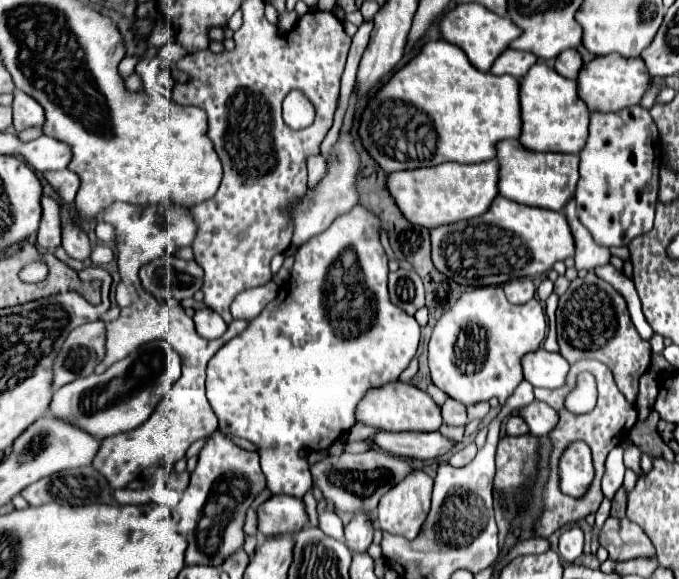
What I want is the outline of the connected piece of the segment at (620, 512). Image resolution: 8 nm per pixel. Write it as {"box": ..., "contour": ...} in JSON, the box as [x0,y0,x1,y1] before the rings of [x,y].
{"box":[610,486,626,518],"contour":[[[622,486],[614,495],[612,500],[612,507],[610,515],[614,518],[624,518],[624,512],[626,512],[626,491]]]}

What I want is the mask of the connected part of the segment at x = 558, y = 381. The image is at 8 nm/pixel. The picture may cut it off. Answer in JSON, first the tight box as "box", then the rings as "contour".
{"box":[522,348,570,388],"contour":[[[538,348],[534,352],[528,352],[522,360],[522,372],[524,380],[532,386],[540,388],[560,388],[564,386],[566,374],[570,364],[554,352],[548,352],[544,348]]]}

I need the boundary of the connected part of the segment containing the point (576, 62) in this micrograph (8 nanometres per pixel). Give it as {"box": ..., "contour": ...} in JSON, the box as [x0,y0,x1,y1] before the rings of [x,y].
{"box":[554,50,582,80],"contour":[[[564,50],[564,52],[556,58],[556,64],[554,64],[554,70],[556,70],[560,76],[570,78],[570,80],[576,80],[580,68],[582,68],[582,58],[580,58],[578,50]]]}

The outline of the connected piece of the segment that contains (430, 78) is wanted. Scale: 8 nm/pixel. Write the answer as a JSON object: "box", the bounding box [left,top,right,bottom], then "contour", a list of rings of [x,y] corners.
{"box":[358,40,520,172],"contour":[[[444,40],[426,42],[408,64],[396,70],[390,80],[368,98],[360,114],[358,136],[366,152],[380,168],[384,168],[384,172],[414,170],[454,160],[460,164],[490,160],[496,156],[496,144],[500,140],[520,136],[518,80],[508,74],[492,76],[472,68],[464,52]]]}

